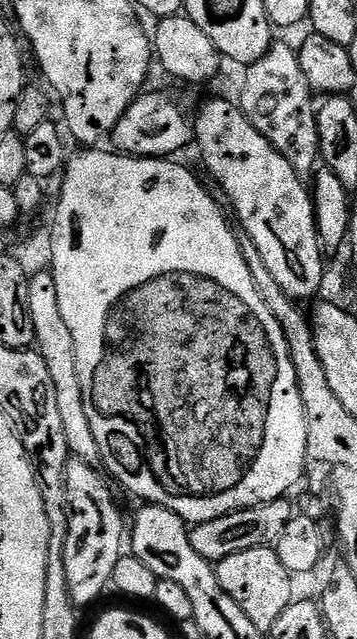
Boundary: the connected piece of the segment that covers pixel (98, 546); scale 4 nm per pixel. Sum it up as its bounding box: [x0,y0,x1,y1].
[65,458,125,609]

